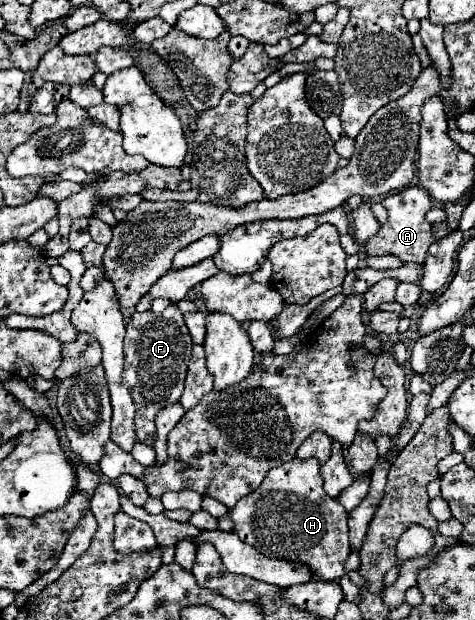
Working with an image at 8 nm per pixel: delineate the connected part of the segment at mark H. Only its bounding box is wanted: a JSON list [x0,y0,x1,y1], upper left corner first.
[229,458,365,587]

